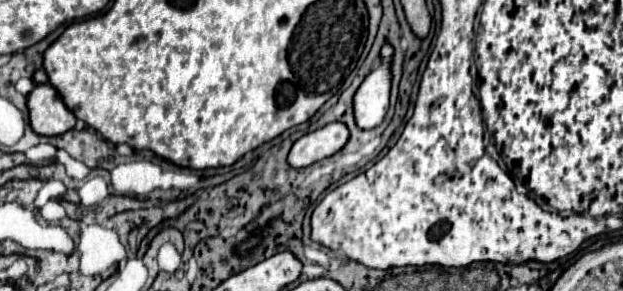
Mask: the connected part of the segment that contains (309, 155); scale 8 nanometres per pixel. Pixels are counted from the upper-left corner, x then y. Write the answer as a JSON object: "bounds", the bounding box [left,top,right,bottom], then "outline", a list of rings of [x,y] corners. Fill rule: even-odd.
{"bounds":[289,123,349,169],"outline":[[[329,123],[323,129],[311,131],[303,137],[299,137],[291,151],[289,151],[289,165],[295,169],[309,167],[311,163],[317,163],[321,159],[327,159],[335,153],[339,153],[345,143],[349,141],[349,129],[345,123]]]}

